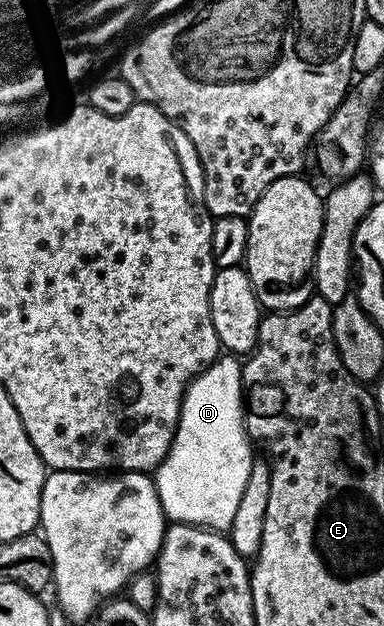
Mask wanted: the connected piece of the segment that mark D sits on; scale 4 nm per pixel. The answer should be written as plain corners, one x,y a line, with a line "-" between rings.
219,356
187,386
172,448
153,475
167,519
229,531
244,484
248,484
248,472
256,460
255,455
250,455
250,442
244,417
242,362
234,356

